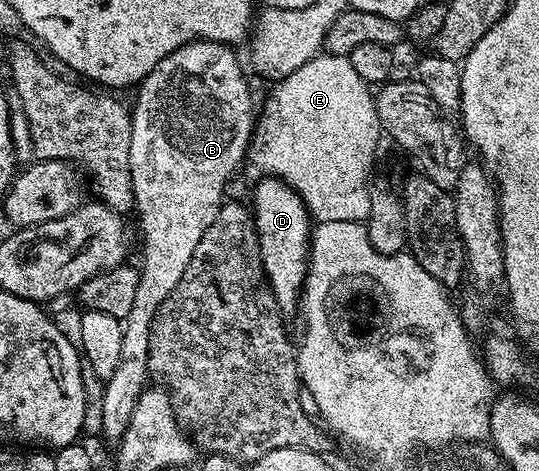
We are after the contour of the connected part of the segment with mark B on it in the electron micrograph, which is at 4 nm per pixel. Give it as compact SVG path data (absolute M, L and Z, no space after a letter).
M194 40L189 42L185 46L181 46L177 50L173 50L173 54L169 54L165 58L161 58L161 62L157 62L157 66L150 72L148 76L143 79L142 84L138 85L137 92L139 97L135 100L135 108L130 109L131 113L131 141L129 142L129 170L131 171L131 185L133 186L133 194L135 195L134 211L139 212L139 228L143 231L143 264L141 263L141 271L139 274L139 281L137 282L137 298L133 298L133 310L129 310L126 320L123 321L123 337L121 338L121 358L117 364L117 368L113 370L112 376L104 383L103 386L103 405L102 405L102 423L103 427L102 437L112 440L112 442L118 442L122 440L125 430L129 426L129 418L133 418L133 410L137 406L137 402L141 398L141 394L145 391L149 384L149 334L151 333L151 327L153 326L153 318L157 314L157 310L161 306L161 302L165 302L165 298L169 298L169 294L173 294L173 290L177 286L177 282L181 282L181 274L185 274L185 266L189 266L189 258L193 258L193 250L197 250L197 242L201 242L201 238L205 238L205 230L209 230L209 226L213 226L213 218L217 218L219 213L220 204L224 203L225 196L223 191L227 188L227 179L230 178L234 172L244 163L247 155L247 146L251 142L251 133L253 131L253 112L251 116L251 88L247 85L247 80L243 77L243 68L239 65L239 60L235 57L236 49L234 47L218 44L212 40Z

